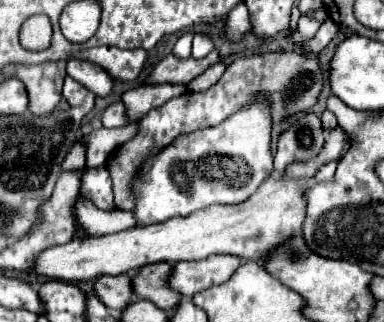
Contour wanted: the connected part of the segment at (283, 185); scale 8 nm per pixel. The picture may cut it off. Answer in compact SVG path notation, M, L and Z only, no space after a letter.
M341 126L327 132L321 152L307 162L293 162L285 172L271 174L263 180L253 196L241 204L217 204L205 210L197 210L185 218L171 218L161 224L151 224L143 228L129 228L115 234L93 236L91 240L71 240L63 246L53 246L45 250L37 262L35 272L55 280L89 280L101 274L129 274L151 262L179 262L179 260L199 260L211 254L237 254L245 260L263 260L267 252L283 240L301 232L307 210L307 190L313 186L315 174L321 166L337 162L349 142L349 132Z

